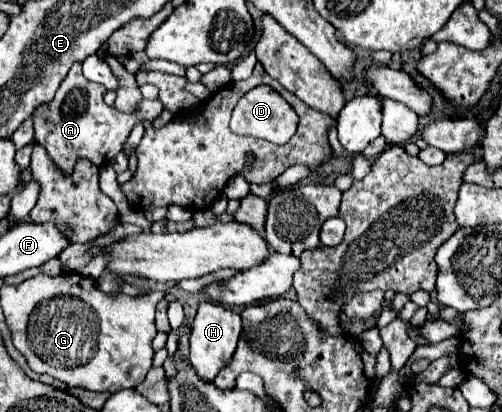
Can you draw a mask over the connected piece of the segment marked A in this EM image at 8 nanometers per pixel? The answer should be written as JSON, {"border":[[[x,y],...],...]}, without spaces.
{"border":[[[75,63],[67,77],[61,81],[55,99],[39,107],[35,115],[35,143],[45,147],[51,161],[63,175],[73,175],[77,159],[89,159],[95,165],[107,165],[121,151],[129,131],[137,123],[153,121],[163,105],[159,101],[141,99],[139,107],[131,113],[121,113],[103,101],[105,87],[101,83],[87,81],[81,73],[81,63]]]}

